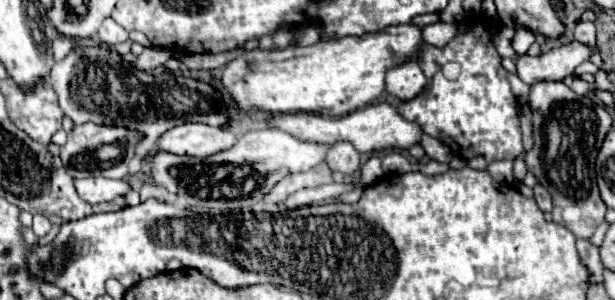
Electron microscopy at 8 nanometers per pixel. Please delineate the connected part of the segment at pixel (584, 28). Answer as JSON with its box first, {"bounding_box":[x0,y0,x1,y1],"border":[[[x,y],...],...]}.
{"bounding_box":[574,22,596,48],"border":[[[578,22],[574,36],[578,42],[582,42],[586,46],[592,46],[592,48],[596,46],[596,28],[592,22]]]}

